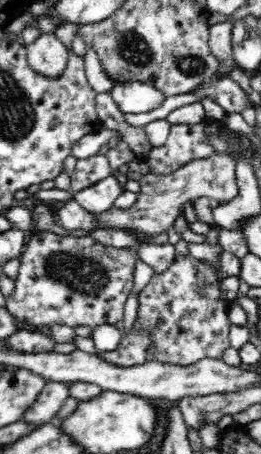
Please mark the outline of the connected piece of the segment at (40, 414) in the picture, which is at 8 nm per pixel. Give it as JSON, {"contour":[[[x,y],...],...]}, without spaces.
{"contour":[[[48,381],[30,407],[20,414],[18,421],[37,427],[54,422],[57,412],[69,394],[71,393],[68,384]]]}

